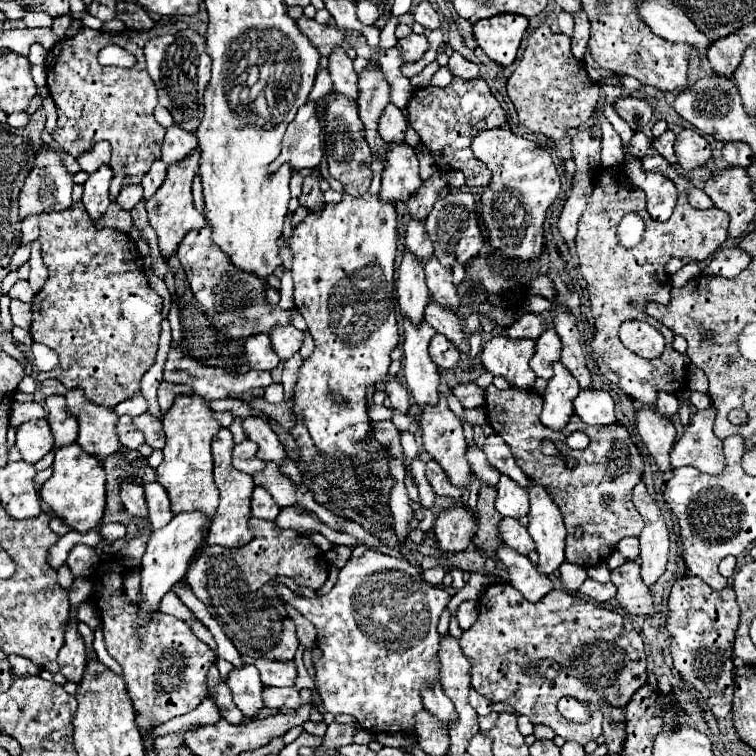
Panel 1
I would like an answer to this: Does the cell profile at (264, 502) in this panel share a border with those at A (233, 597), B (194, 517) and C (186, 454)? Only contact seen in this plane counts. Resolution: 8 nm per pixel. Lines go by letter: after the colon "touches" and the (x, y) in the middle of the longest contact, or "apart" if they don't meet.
A: touches (262, 518)
B: apart
C: apart

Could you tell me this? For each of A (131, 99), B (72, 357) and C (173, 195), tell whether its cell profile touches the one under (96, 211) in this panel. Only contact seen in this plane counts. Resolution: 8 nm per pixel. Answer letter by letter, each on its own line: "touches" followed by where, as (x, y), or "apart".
A: touches (111, 169)
B: touches (88, 215)
C: apart

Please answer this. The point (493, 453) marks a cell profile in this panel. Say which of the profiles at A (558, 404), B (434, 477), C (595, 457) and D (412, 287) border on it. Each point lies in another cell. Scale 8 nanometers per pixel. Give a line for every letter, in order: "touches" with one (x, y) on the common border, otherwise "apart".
A: apart
B: apart
C: touches (512, 454)
D: apart

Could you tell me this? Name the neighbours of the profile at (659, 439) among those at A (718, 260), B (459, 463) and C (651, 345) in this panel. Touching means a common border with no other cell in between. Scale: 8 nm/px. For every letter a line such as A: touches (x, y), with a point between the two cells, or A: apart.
A: apart
B: apart
C: apart

